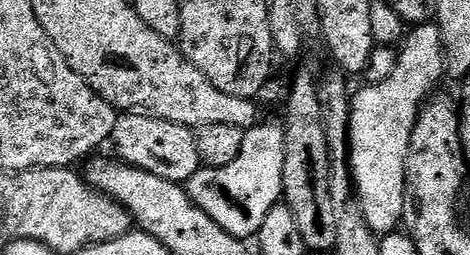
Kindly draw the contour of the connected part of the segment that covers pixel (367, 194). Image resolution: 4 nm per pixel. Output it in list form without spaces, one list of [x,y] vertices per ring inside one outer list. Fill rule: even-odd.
[[[436,23],[418,24],[406,35],[397,53],[397,65],[391,70],[391,78],[383,78],[378,84],[366,83],[352,93],[349,101],[349,177],[353,180],[353,195],[363,210],[367,226],[378,237],[398,231],[403,214],[405,197],[405,159],[411,142],[411,130],[421,113],[421,105],[434,95],[436,86],[445,76],[445,55],[442,38]]]

